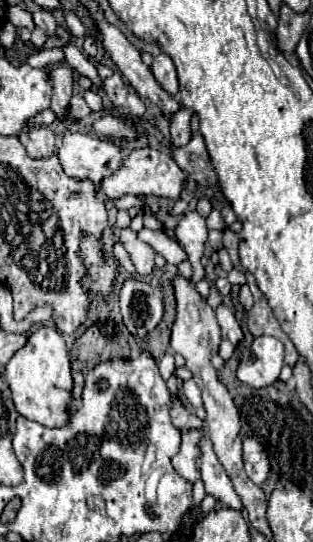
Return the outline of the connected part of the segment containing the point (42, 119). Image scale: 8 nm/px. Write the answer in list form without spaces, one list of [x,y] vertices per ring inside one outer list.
[[[47,109],[47,111],[41,111],[39,115],[35,115],[31,121],[27,121],[25,129],[31,129],[31,127],[35,127],[35,125],[49,125],[49,123],[53,123],[53,121],[55,121],[55,113],[53,113],[51,109]]]

